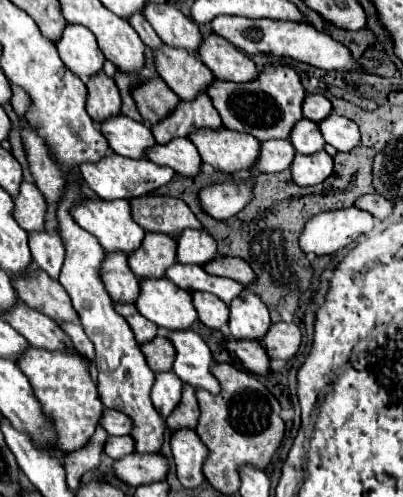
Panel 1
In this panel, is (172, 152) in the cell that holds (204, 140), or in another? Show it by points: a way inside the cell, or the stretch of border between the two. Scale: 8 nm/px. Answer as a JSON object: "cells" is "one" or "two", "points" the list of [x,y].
{"cells":"two","points":[[189,138],[190,141],[196,146],[196,149],[198,149],[198,153],[200,153],[203,163]]}

